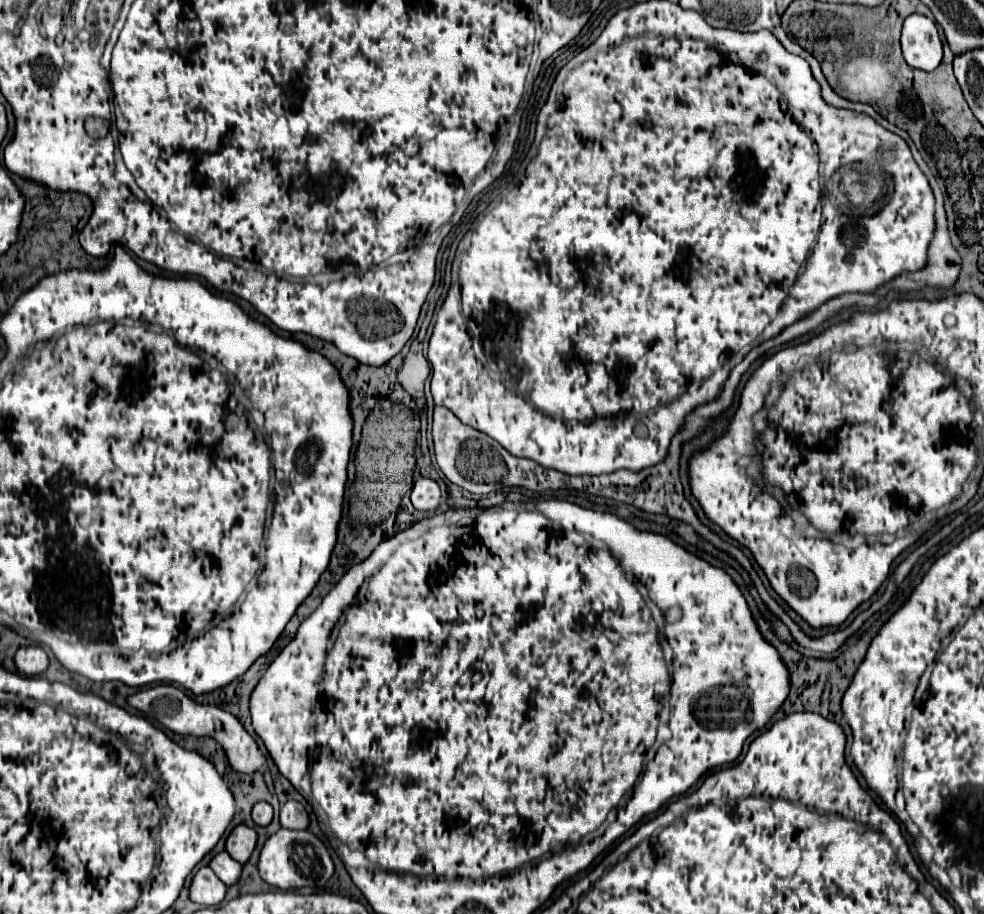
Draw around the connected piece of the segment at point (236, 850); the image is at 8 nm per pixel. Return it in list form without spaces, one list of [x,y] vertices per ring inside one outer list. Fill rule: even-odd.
[[[239,824],[231,830],[231,834],[225,840],[225,850],[233,860],[239,864],[245,864],[257,844],[257,832],[245,824]]]

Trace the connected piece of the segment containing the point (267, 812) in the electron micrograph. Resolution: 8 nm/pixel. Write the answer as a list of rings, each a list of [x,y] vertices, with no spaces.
[[[257,802],[253,806],[253,810],[251,810],[251,818],[253,818],[255,824],[267,826],[271,822],[271,818],[273,818],[273,808],[267,802]]]

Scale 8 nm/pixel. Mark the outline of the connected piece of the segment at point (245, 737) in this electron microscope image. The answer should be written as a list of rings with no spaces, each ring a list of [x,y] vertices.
[[[159,684],[159,686],[151,686],[151,688],[143,688],[137,694],[127,698],[127,704],[131,708],[135,708],[137,712],[141,712],[143,716],[149,712],[149,718],[153,718],[159,726],[175,732],[175,734],[193,734],[193,736],[211,736],[219,742],[219,746],[225,750],[225,756],[231,764],[233,770],[237,772],[257,772],[261,770],[265,758],[257,746],[257,742],[247,734],[247,730],[241,726],[241,722],[229,714],[223,712],[217,706],[201,706],[195,704],[183,690],[175,688],[175,686],[167,686],[167,684]]]

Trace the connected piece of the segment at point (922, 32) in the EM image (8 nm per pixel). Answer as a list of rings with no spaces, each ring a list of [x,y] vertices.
[[[923,14],[907,16],[901,30],[901,48],[909,66],[925,72],[935,70],[943,56],[937,24]]]

